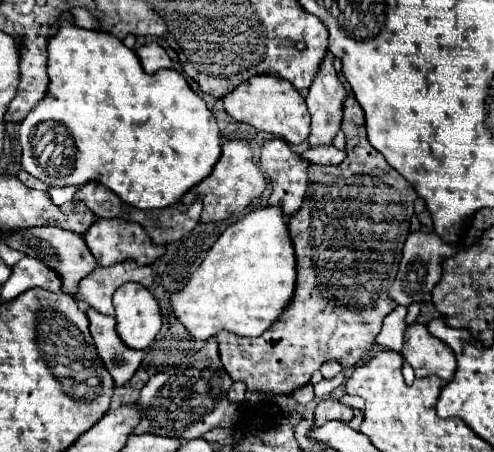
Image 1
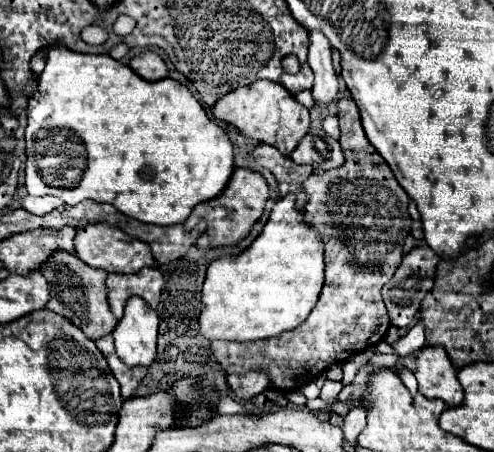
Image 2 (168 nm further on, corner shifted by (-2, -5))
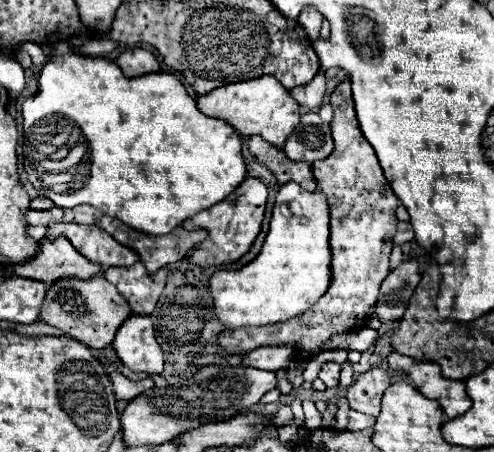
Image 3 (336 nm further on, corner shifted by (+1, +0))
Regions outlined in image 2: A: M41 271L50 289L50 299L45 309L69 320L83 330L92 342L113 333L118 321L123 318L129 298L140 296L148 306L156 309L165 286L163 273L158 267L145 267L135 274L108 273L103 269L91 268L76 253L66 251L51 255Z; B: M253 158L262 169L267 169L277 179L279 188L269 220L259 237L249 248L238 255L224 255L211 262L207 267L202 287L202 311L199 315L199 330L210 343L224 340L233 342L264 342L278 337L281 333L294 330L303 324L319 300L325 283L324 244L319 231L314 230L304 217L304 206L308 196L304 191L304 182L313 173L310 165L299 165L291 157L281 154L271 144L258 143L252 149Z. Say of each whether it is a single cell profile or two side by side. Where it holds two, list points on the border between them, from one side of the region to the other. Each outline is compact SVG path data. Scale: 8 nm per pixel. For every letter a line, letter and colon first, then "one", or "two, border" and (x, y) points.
A: two, border (108, 273), (104, 282), (107, 290), (107, 300), (110, 312), (118, 320)
B: two, border (279, 197), (287, 193), (293, 193), (295, 195), (295, 204), (302, 210)

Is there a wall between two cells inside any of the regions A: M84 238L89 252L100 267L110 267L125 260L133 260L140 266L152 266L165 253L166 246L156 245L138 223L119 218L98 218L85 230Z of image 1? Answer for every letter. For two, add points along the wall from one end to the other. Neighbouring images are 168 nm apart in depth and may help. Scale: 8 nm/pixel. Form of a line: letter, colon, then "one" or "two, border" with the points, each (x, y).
A: one

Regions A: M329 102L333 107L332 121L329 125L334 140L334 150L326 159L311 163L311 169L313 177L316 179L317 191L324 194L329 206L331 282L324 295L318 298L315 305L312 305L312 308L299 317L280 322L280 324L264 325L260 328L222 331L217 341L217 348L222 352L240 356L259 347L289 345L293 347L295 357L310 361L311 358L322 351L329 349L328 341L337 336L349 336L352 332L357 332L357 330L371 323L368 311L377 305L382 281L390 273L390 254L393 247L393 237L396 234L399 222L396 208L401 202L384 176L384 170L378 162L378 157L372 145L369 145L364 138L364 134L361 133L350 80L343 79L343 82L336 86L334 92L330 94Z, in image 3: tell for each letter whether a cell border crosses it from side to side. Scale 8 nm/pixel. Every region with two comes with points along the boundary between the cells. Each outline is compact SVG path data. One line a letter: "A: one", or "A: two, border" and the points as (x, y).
A: one

